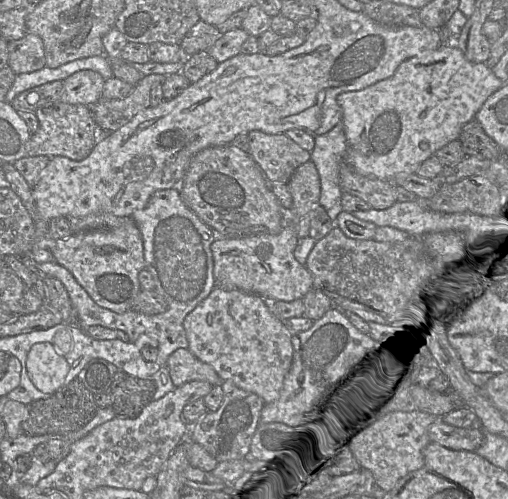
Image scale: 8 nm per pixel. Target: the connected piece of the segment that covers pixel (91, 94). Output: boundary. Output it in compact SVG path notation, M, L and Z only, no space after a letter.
M77 71L63 80L60 100L69 104L92 106L101 98L105 81L96 71Z

